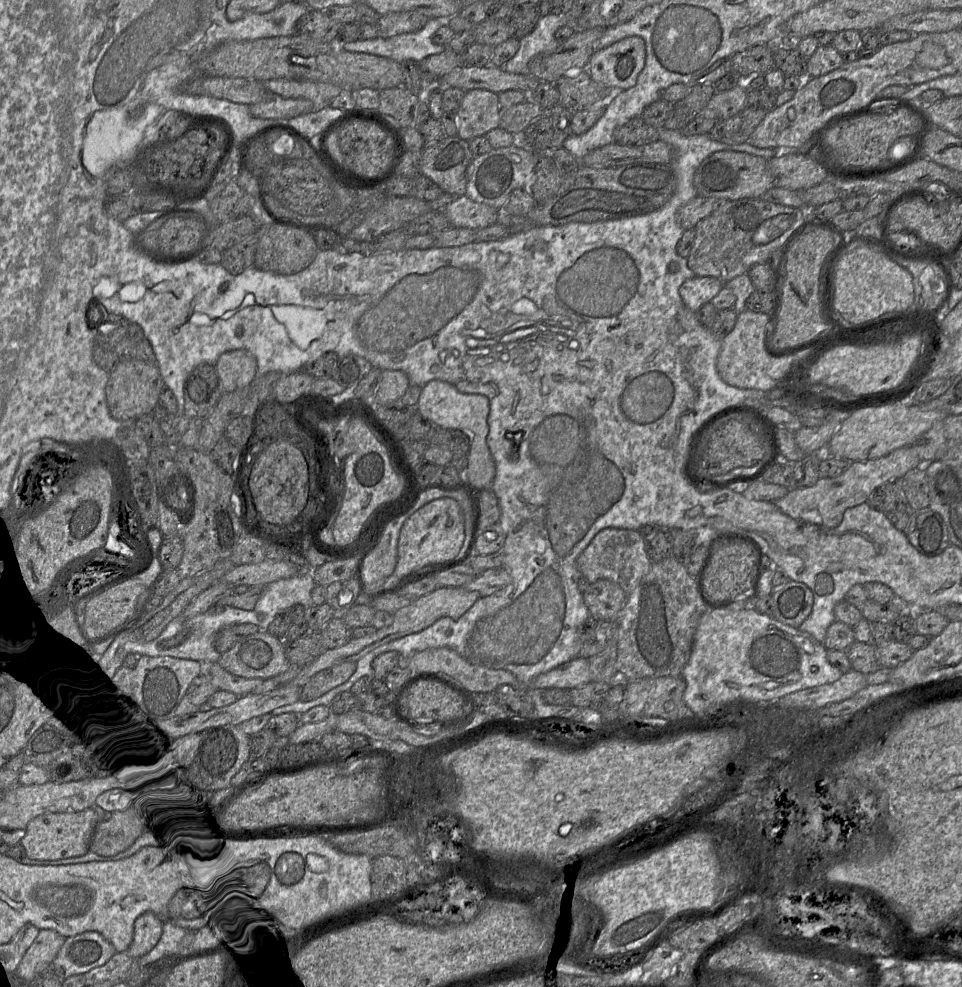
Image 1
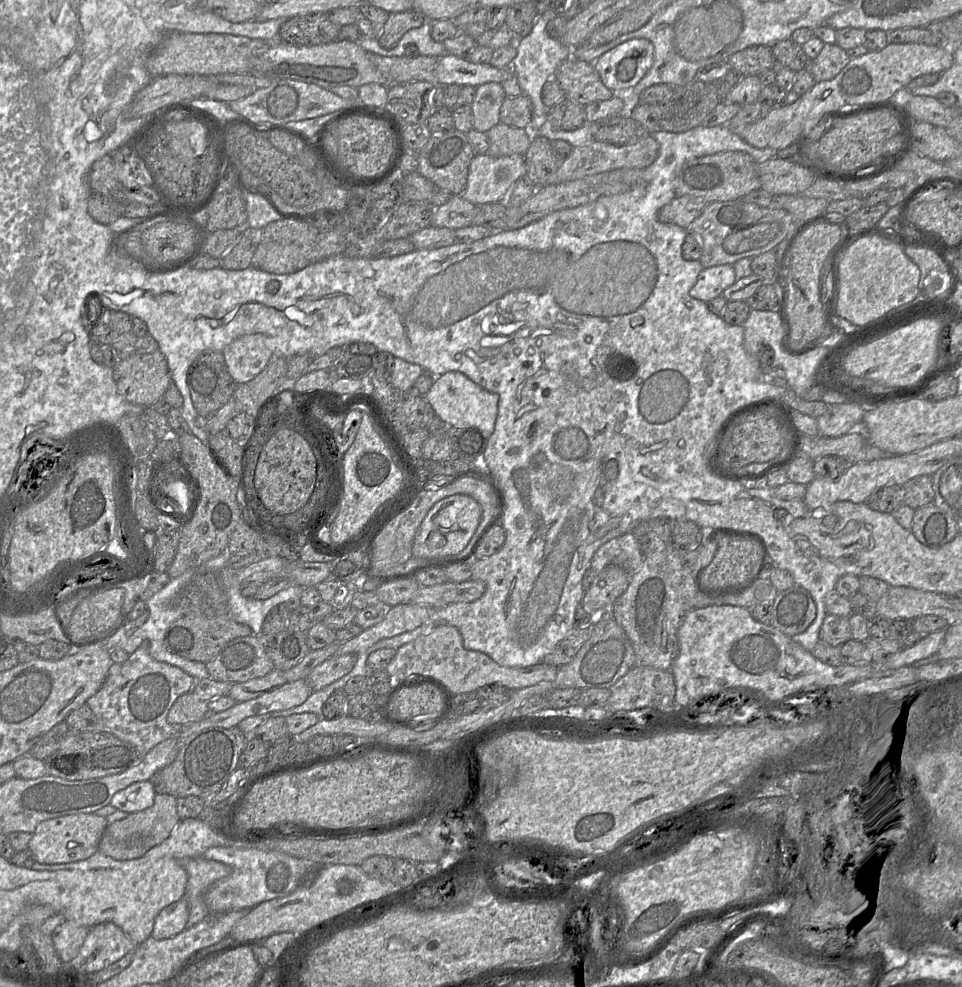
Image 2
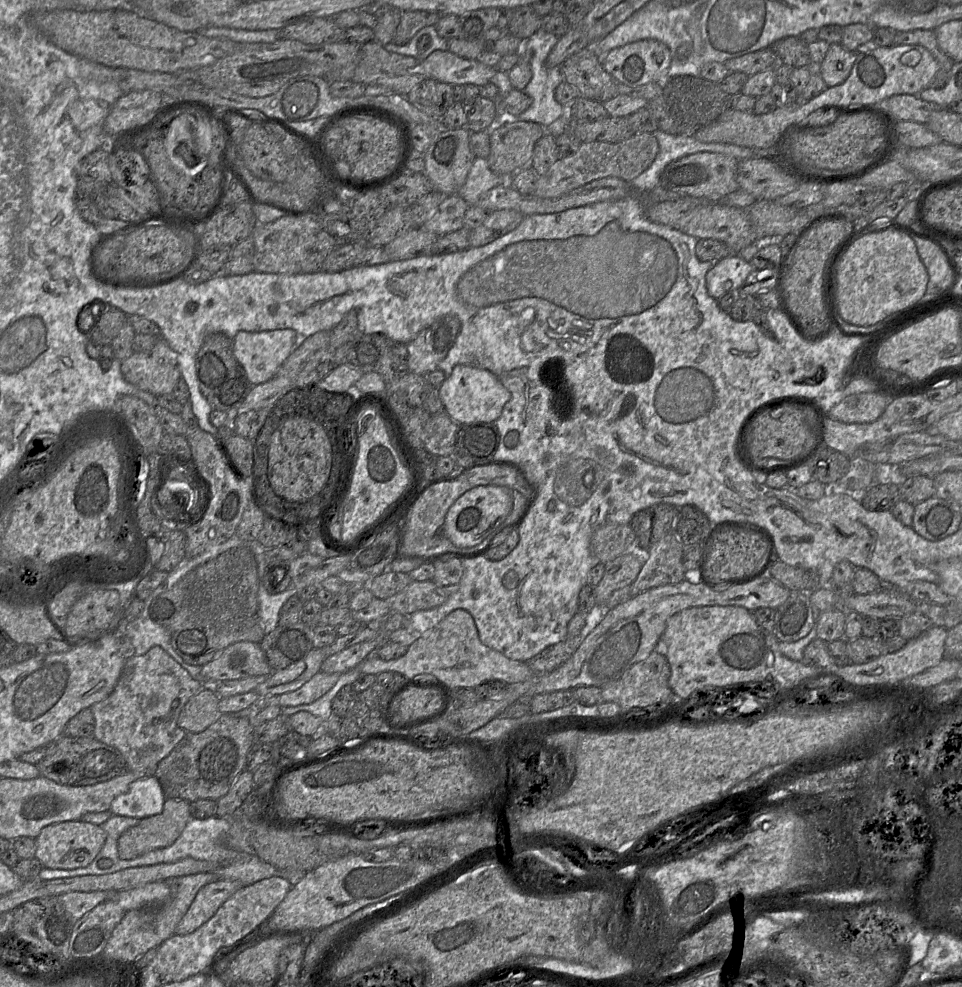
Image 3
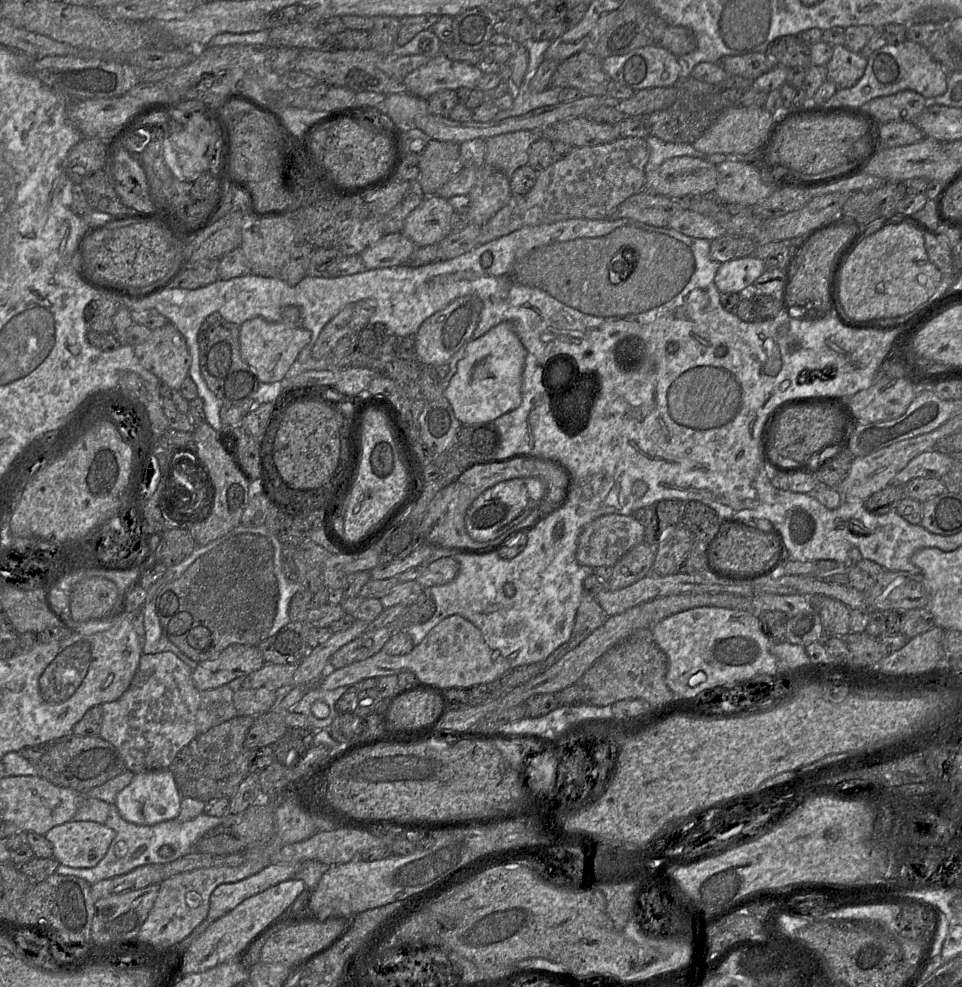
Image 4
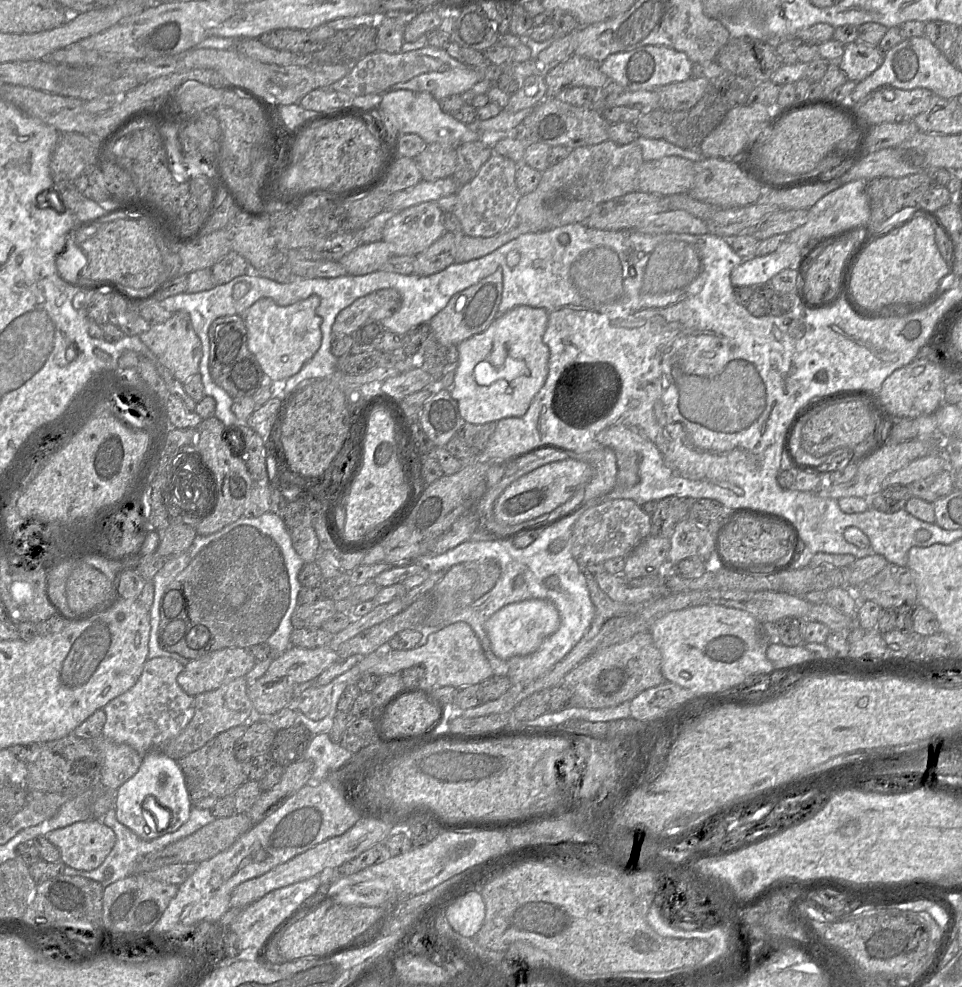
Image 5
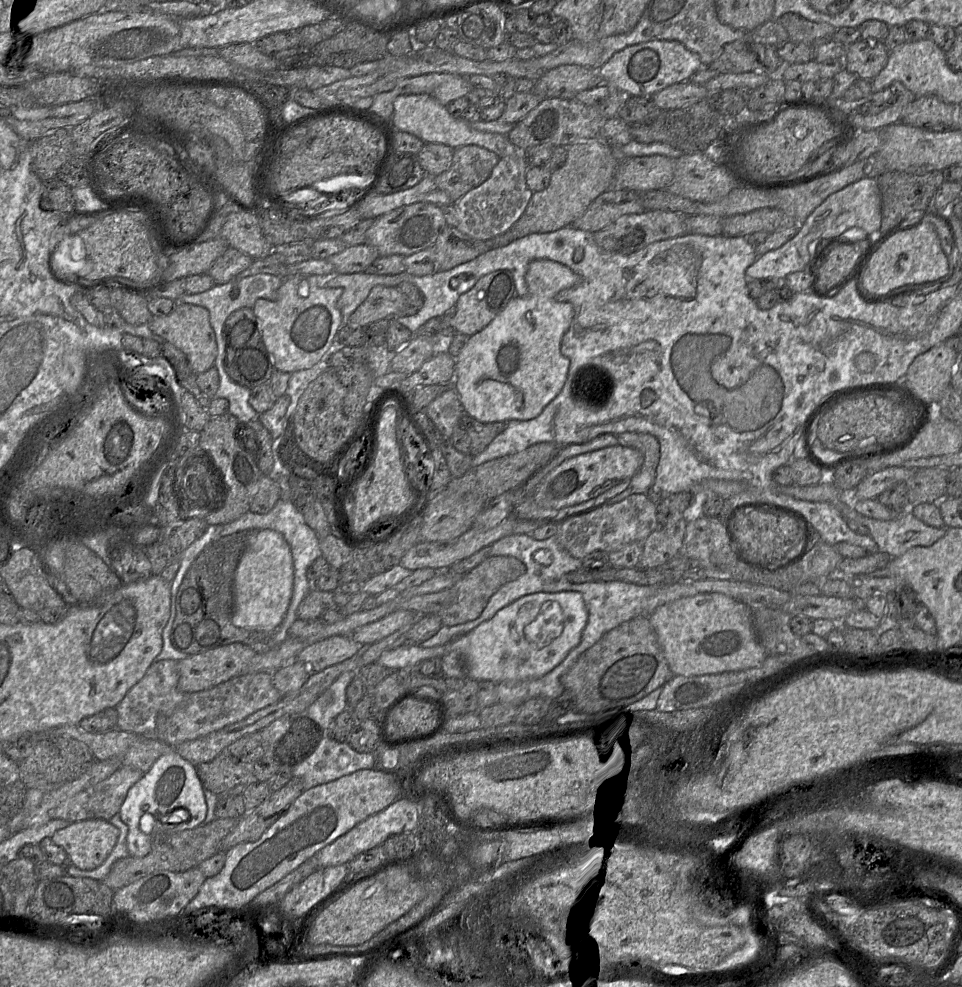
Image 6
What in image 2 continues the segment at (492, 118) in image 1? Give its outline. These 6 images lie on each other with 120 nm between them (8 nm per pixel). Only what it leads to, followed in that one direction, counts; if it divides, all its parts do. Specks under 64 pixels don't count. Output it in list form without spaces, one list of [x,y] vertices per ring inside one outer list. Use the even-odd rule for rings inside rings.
[[[489,82],[477,87],[471,103],[473,129],[486,133],[500,123],[500,109],[506,97],[502,83]]]

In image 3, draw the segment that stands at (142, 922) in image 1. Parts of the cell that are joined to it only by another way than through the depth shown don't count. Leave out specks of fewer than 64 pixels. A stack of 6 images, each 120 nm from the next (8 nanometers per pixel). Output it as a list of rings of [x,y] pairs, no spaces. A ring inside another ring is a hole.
[[[218,879],[203,886],[175,929],[176,935],[194,932],[207,922],[236,891],[245,886],[240,881]]]

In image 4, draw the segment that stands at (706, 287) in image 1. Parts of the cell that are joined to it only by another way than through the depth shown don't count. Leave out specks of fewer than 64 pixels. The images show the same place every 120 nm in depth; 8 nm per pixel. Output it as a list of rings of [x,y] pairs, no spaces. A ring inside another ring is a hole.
[[[754,255],[721,263],[714,283],[721,294],[739,293],[741,300],[752,289],[755,280],[767,270],[765,262]]]

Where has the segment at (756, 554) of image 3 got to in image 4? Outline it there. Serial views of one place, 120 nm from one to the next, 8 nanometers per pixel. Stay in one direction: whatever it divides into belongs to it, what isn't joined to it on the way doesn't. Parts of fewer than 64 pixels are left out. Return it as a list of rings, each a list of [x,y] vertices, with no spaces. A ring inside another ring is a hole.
[[[723,521],[719,532],[707,547],[707,560],[716,568],[738,573],[754,573],[770,564],[776,563],[782,555],[783,549],[787,552],[781,538],[773,531],[770,533],[761,531],[757,526],[749,525],[748,522]]]

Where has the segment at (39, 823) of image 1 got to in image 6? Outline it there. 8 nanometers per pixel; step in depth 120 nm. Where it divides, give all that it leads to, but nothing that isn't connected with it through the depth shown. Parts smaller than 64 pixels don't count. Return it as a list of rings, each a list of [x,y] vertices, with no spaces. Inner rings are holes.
[[[96,818],[72,822],[56,831],[52,839],[66,851],[72,865],[91,870],[107,859],[119,834],[119,829],[109,820]]]

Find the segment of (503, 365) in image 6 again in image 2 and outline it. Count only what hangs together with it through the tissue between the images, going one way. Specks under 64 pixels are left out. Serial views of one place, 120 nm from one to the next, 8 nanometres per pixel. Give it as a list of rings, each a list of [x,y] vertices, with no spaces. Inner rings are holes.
[[[449,371],[434,379],[424,396],[436,415],[449,427],[475,427],[490,437],[495,428],[499,396],[490,392],[459,371]]]

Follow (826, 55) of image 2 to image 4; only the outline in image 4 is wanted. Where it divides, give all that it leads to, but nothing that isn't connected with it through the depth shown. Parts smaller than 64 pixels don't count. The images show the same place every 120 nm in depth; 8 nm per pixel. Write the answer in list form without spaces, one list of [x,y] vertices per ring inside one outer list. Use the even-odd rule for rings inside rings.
[[[833,46],[833,54],[825,65],[827,80],[837,85],[838,89],[850,88],[863,76],[867,58],[847,47]]]

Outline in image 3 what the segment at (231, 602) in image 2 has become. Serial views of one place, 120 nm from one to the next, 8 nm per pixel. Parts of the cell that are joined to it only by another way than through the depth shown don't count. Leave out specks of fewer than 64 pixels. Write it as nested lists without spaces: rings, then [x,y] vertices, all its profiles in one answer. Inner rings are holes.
[[[259,581],[257,602],[259,607],[259,618],[262,621],[264,635],[274,630],[278,625],[279,611],[282,605],[299,591],[300,585],[291,585],[279,593],[269,593]]]

